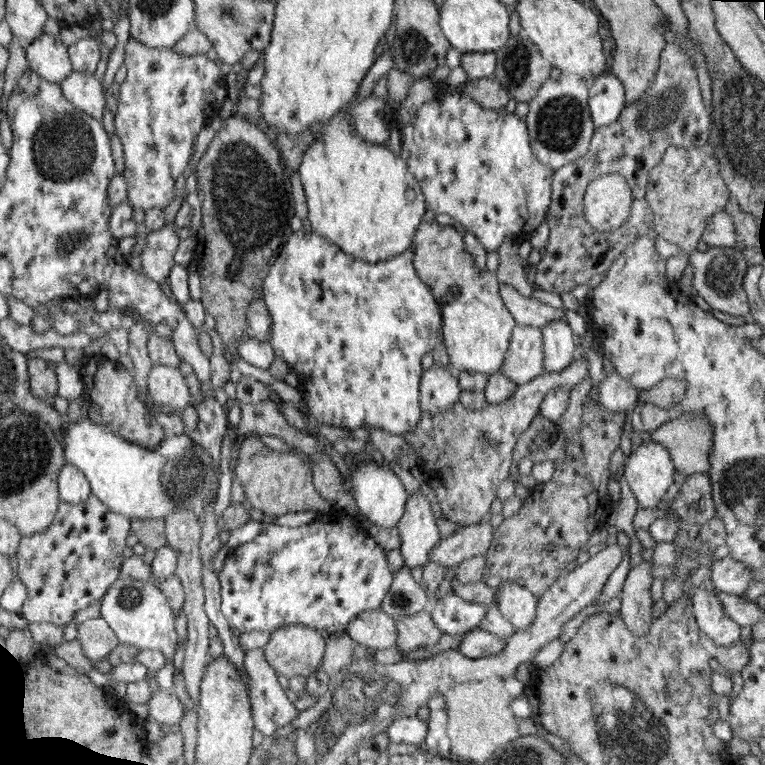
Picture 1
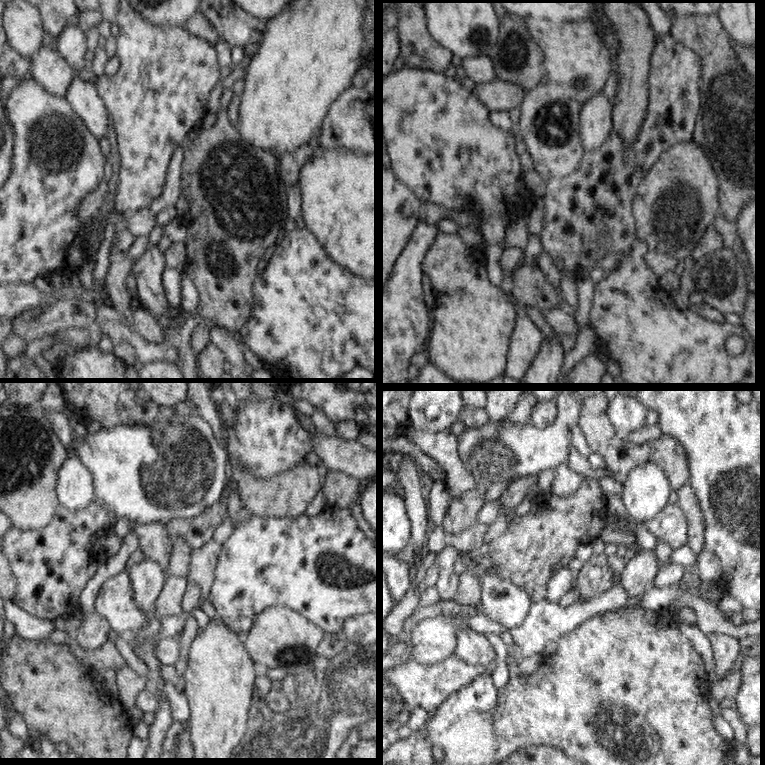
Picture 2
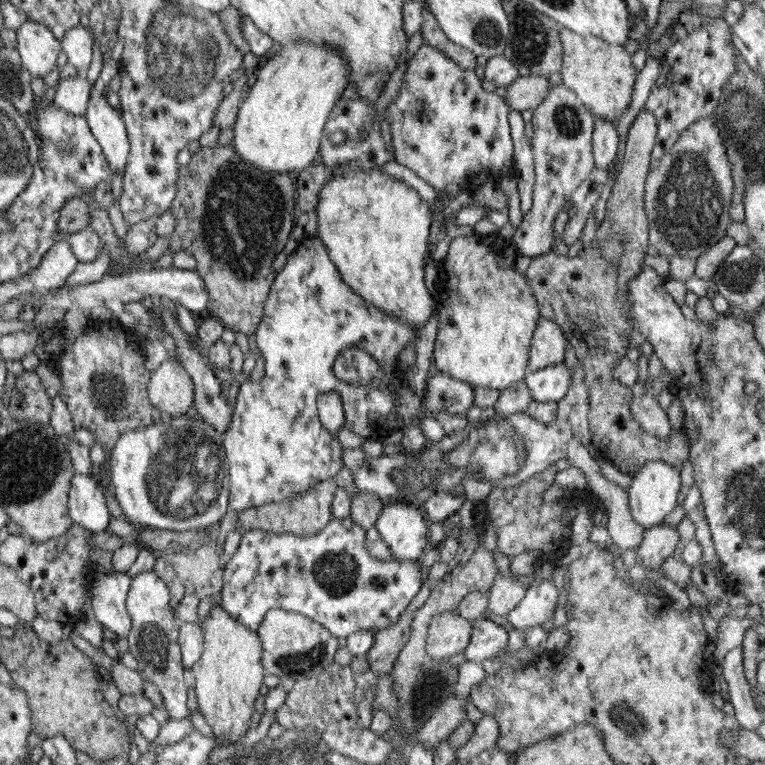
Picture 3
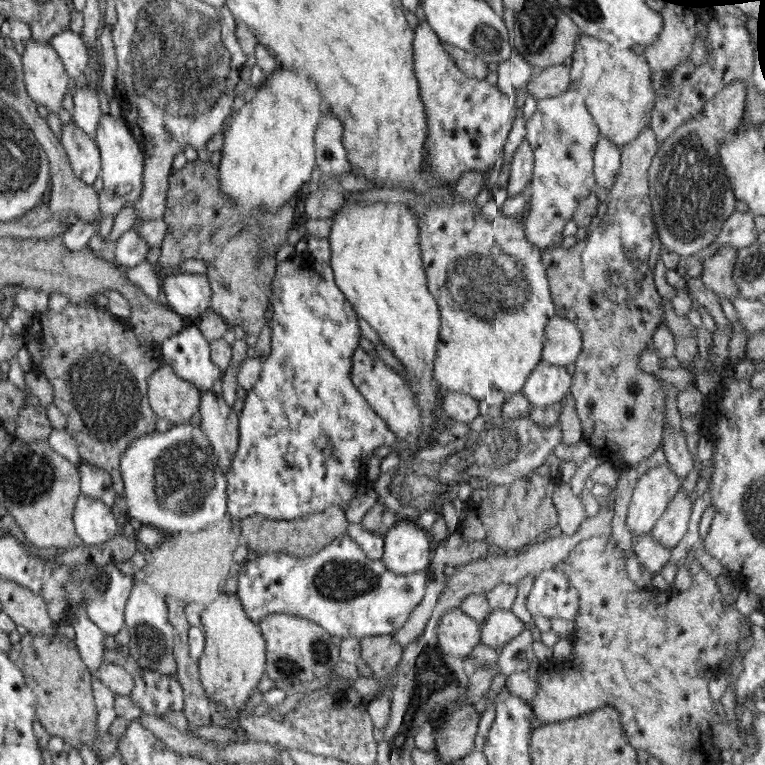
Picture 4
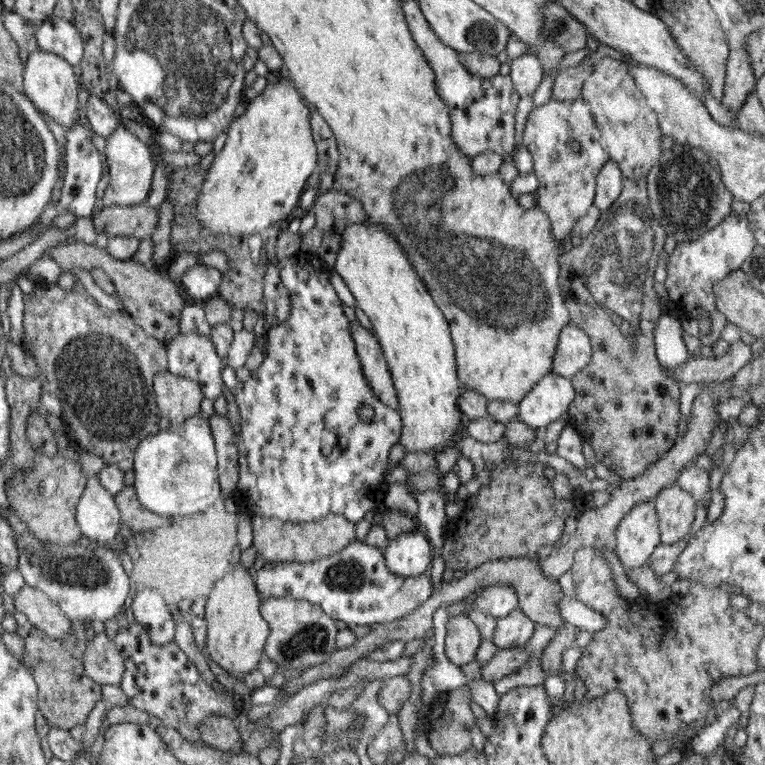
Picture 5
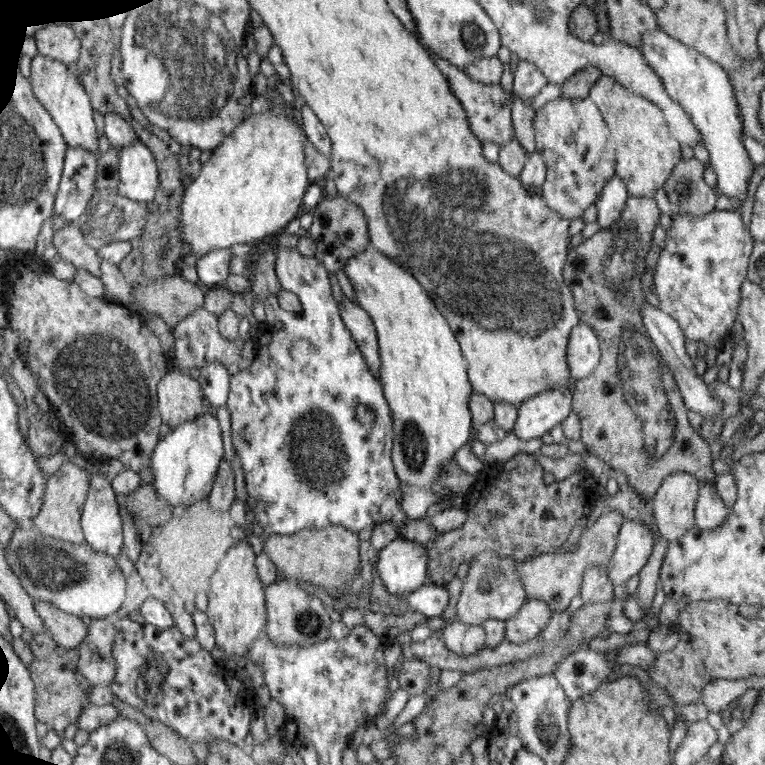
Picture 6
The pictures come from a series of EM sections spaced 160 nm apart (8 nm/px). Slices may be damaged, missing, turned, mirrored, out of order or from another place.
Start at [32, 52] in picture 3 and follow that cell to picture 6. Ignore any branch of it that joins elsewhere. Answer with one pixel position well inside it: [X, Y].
[55, 86]

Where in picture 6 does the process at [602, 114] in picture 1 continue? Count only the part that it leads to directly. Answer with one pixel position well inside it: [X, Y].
[611, 205]

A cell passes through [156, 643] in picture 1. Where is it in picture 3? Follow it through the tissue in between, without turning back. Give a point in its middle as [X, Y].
[109, 596]

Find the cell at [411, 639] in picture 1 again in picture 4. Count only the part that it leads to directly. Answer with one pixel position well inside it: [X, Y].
[459, 634]

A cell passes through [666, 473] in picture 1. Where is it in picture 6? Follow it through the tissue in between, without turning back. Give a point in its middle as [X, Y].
[635, 544]

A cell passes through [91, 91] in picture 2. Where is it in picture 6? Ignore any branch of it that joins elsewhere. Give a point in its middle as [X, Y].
[139, 178]

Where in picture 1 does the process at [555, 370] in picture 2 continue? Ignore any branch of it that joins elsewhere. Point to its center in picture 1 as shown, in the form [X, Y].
[560, 342]

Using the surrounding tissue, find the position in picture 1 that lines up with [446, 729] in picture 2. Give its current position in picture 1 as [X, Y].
[452, 721]

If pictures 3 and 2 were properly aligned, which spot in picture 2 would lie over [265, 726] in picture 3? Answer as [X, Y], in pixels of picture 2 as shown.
[258, 718]

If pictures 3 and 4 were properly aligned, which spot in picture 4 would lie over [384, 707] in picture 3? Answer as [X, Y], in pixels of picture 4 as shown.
[383, 713]

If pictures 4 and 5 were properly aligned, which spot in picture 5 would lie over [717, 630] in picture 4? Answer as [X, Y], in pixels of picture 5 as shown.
[716, 636]

